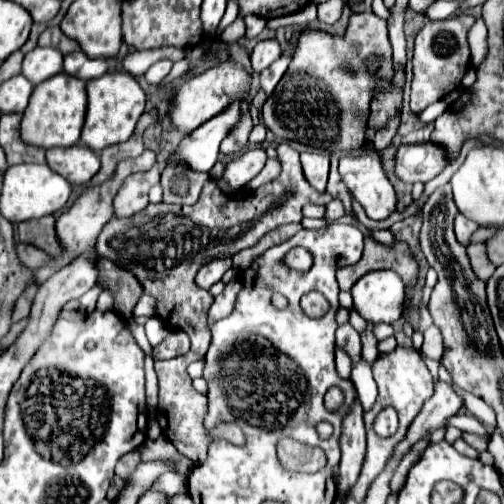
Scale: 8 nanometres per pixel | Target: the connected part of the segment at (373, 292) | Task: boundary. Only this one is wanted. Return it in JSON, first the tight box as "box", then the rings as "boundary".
{"box":[352,270,404,324],"boundary":[[[392,270],[364,274],[352,286],[352,308],[370,324],[396,322],[402,316],[404,298],[404,282]]]}

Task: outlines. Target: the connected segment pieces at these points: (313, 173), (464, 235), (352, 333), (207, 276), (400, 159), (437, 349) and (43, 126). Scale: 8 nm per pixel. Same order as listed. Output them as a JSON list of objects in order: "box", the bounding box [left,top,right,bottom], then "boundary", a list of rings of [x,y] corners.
[{"box":[300,148,330,192],"boundary":[[[314,148],[300,153],[300,162],[304,178],[310,182],[310,186],[316,188],[318,192],[324,192],[330,168],[330,152]]]},{"box":[454,214,478,244],"boundary":[[[458,214],[456,222],[454,222],[454,230],[456,230],[456,238],[460,240],[460,244],[466,244],[470,240],[470,236],[478,230],[478,224],[464,218],[462,214]]]},{"box":[336,324,362,366],"boundary":[[[342,324],[338,326],[336,330],[336,346],[342,348],[350,360],[352,360],[352,366],[360,360],[362,356],[362,342],[360,342],[360,334],[352,328],[352,324]]]},{"box":[196,258,232,290],"boundary":[[[230,258],[212,260],[212,262],[208,262],[204,268],[198,270],[198,274],[196,274],[196,284],[198,284],[200,288],[208,290],[208,288],[210,288],[212,284],[216,284],[216,282],[222,278],[222,274],[224,274],[226,270],[230,270],[230,268],[232,268],[232,260],[230,260]]]},{"box":[394,142,446,182],"boundary":[[[432,142],[406,144],[396,152],[394,172],[402,182],[428,182],[446,168],[444,150]]]},{"box":[422,326,442,360],"boundary":[[[430,326],[426,332],[424,332],[424,344],[422,344],[422,350],[428,358],[432,360],[440,360],[442,358],[442,334],[438,330],[438,326]]]},{"box":[20,72,86,150],"boundary":[[[64,72],[48,78],[34,86],[32,102],[22,116],[20,134],[24,134],[24,142],[32,142],[32,146],[44,146],[46,150],[52,146],[74,146],[80,140],[80,130],[86,114],[86,84],[80,78],[68,76]]]}]

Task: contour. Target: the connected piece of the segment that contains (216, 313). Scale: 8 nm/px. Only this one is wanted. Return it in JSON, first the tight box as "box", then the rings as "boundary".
{"box":[208,280,240,322],"boundary":[[[232,280],[230,284],[226,284],[224,292],[220,296],[214,298],[214,304],[210,306],[210,312],[208,312],[208,322],[212,322],[214,318],[222,318],[222,316],[228,316],[234,308],[234,300],[236,300],[236,294],[240,290],[240,282]]]}

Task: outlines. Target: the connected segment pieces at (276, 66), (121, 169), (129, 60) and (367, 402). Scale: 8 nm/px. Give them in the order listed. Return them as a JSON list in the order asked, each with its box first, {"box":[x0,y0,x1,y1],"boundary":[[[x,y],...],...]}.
[{"box":[260,58,290,96],"boundary":[[[278,58],[272,66],[268,66],[268,70],[262,70],[260,72],[260,88],[266,92],[266,96],[270,96],[276,88],[276,84],[280,82],[280,78],[284,76],[286,68],[288,68],[290,60],[288,58]]]},{"box":[34,150,156,284],"boundary":[[[144,150],[144,154],[140,154],[140,158],[126,158],[124,162],[120,162],[120,166],[116,168],[116,174],[104,182],[104,186],[92,186],[92,190],[86,190],[82,196],[76,198],[76,202],[58,216],[56,220],[56,232],[58,232],[58,238],[64,246],[64,256],[62,258],[54,258],[48,266],[44,268],[38,268],[34,270],[34,278],[38,280],[38,284],[42,284],[46,278],[50,278],[56,270],[60,270],[62,266],[66,266],[68,262],[72,262],[82,250],[90,250],[94,244],[96,244],[96,238],[102,230],[102,226],[114,216],[114,208],[112,208],[112,200],[118,192],[118,188],[122,186],[124,178],[134,174],[134,172],[144,172],[144,170],[150,170],[152,166],[156,164],[156,152],[152,150]]]},{"box":[122,48,184,78],"boundary":[[[156,48],[156,50],[142,50],[142,52],[132,52],[122,60],[122,68],[126,72],[130,72],[134,78],[142,76],[154,62],[168,58],[172,62],[182,60],[184,58],[184,50],[176,50],[176,48]]]},{"box":[350,360,378,412],"boundary":[[[360,360],[360,362],[352,368],[352,376],[350,376],[350,378],[352,378],[354,388],[356,388],[356,392],[358,392],[358,398],[360,398],[360,402],[362,402],[362,408],[368,412],[368,410],[374,406],[376,396],[378,396],[378,392],[376,392],[376,382],[374,382],[374,378],[372,378],[372,364]]]}]

